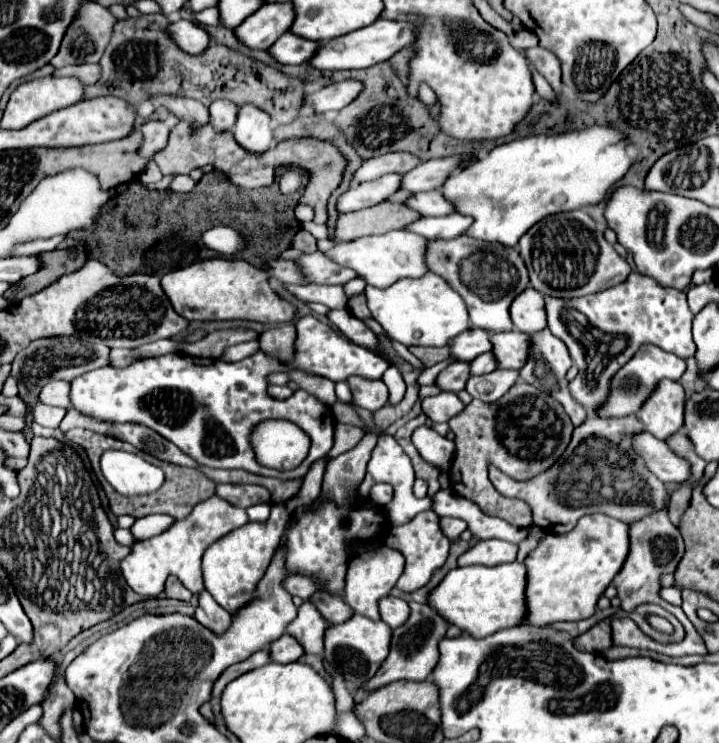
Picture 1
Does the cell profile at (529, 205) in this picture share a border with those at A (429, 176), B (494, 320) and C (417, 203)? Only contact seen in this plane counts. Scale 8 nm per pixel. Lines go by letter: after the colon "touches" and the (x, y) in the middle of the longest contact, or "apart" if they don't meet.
A: touches (451, 174)
B: touches (489, 242)
C: touches (447, 199)

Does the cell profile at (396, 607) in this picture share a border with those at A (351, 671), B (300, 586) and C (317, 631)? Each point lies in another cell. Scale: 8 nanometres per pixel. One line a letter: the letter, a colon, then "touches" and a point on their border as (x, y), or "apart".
A: touches (387, 624)
B: apart
C: apart

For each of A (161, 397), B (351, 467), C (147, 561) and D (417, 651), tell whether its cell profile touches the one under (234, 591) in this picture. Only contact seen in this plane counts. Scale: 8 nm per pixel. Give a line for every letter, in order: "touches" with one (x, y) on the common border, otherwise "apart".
A: touches (312, 463)
B: touches (322, 478)
C: touches (209, 545)
D: apart

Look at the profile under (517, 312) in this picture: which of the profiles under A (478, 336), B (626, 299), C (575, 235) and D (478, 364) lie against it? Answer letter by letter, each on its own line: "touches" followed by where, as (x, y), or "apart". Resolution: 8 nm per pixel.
A: apart
B: touches (545, 311)
C: touches (537, 291)
D: apart

